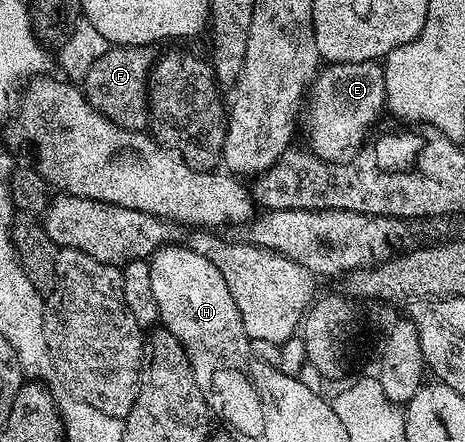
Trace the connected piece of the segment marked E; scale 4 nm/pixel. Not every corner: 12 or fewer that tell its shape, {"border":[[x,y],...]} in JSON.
{"border":[[326,65],[303,104],[304,143],[343,160],[386,111],[385,69]]}

